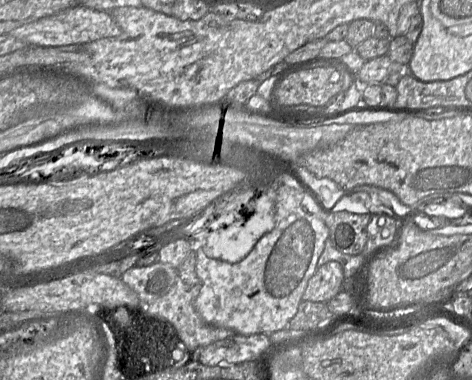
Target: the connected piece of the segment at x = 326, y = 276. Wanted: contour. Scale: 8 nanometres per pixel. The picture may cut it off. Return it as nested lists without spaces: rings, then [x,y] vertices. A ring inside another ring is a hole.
[[[336,261],[317,268],[309,279],[302,296],[303,301],[328,302],[342,290],[344,272],[342,266]]]

